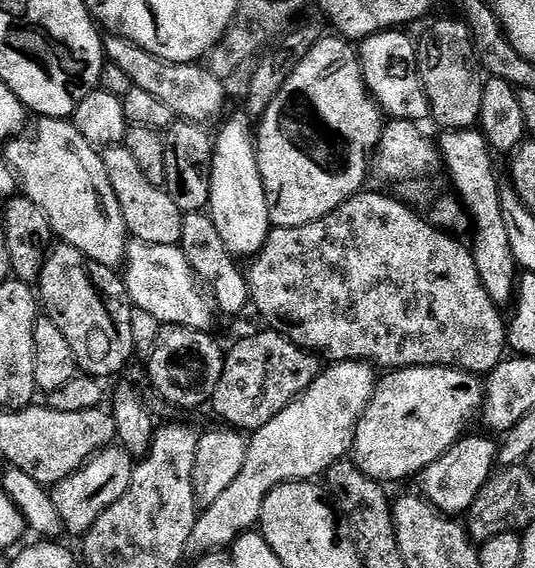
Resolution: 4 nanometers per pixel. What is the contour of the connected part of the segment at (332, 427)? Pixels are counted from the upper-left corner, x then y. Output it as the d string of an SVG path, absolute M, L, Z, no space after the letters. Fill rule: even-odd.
M364 359L337 361L329 366L281 413L276 413L270 423L251 434L246 463L242 463L238 479L197 516L192 532L197 542L200 540L204 547L231 546L240 533L259 522L264 496L273 487L286 481L319 478L319 473L325 474L335 461L343 461L352 453L356 425L377 387L378 373Z

